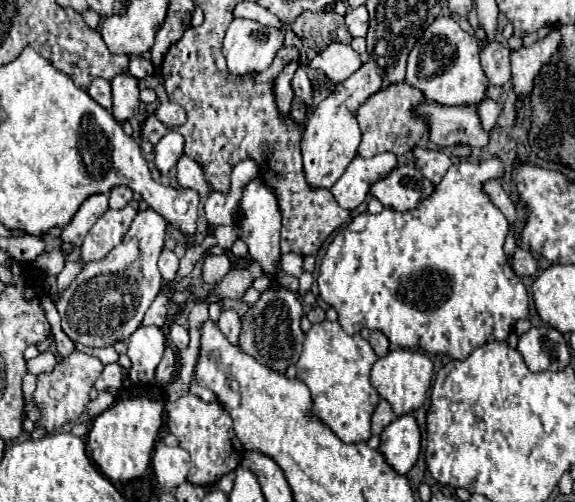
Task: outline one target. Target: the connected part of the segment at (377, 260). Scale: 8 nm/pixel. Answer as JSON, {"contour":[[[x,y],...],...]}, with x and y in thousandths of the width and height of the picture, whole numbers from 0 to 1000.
{"contour":[[[797,317],[786,325],[786,333],[776,341],[776,349],[769,353],[769,361],[755,373],[755,384],[730,396],[730,404],[720,416],[710,420],[685,420],[685,416],[668,416],[657,428],[647,424],[630,424],[623,432],[616,432],[598,456],[591,456],[581,472],[581,480],[570,488],[567,508],[560,516],[557,528],[557,544],[553,544],[553,576],[557,576],[557,592],[584,616],[588,624],[588,643],[591,651],[605,663],[616,667],[623,663],[630,651],[637,655],[654,655],[664,659],[678,683],[692,687],[692,691],[734,691],[744,703],[758,703],[758,707],[779,707],[786,715],[810,715],[828,691],[849,683],[852,675],[866,675],[866,679],[880,679],[883,667],[890,663],[897,639],[904,635],[918,635],[922,627],[922,608],[918,608],[918,580],[908,568],[908,560],[901,556],[901,548],[890,540],[883,512],[877,508],[877,476],[883,464],[883,440],[880,432],[870,424],[866,412],[859,412],[859,404],[849,396],[849,388],[842,384],[842,369],[852,357],[873,357],[880,345],[880,325],[873,317],[849,317],[849,321],[814,321],[814,317]]]}

